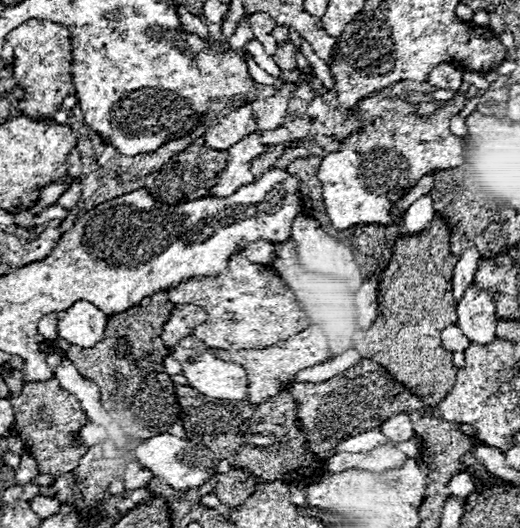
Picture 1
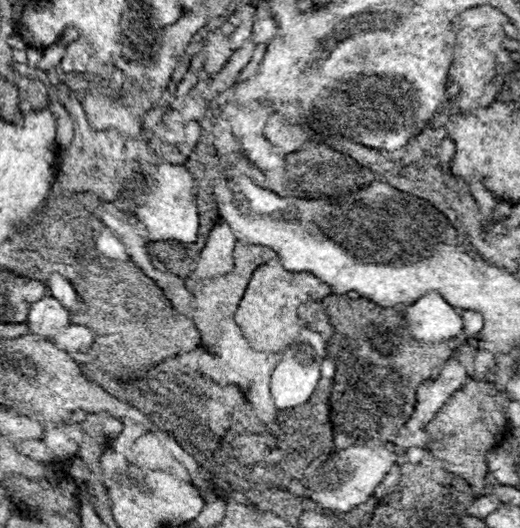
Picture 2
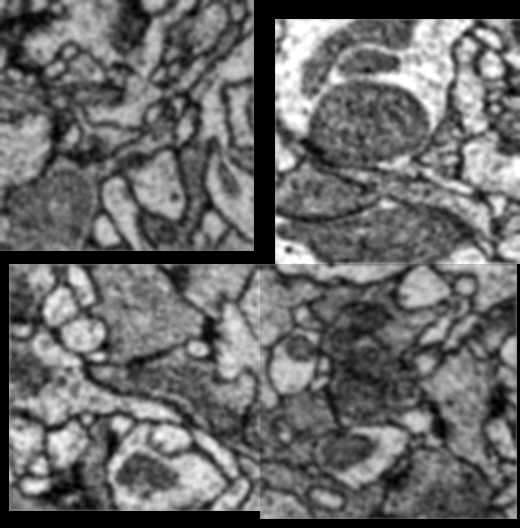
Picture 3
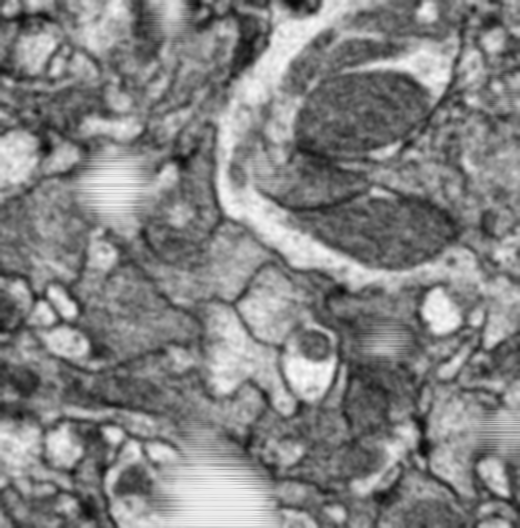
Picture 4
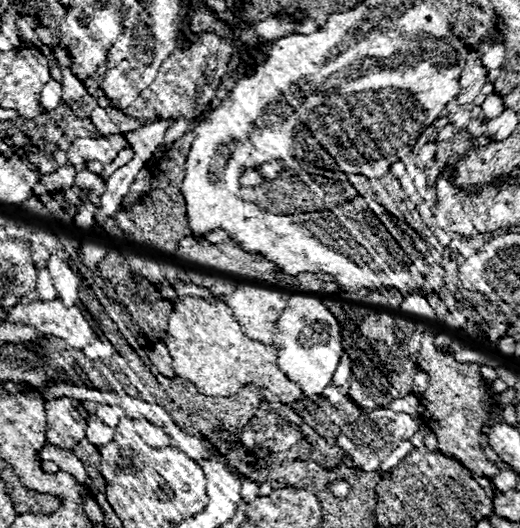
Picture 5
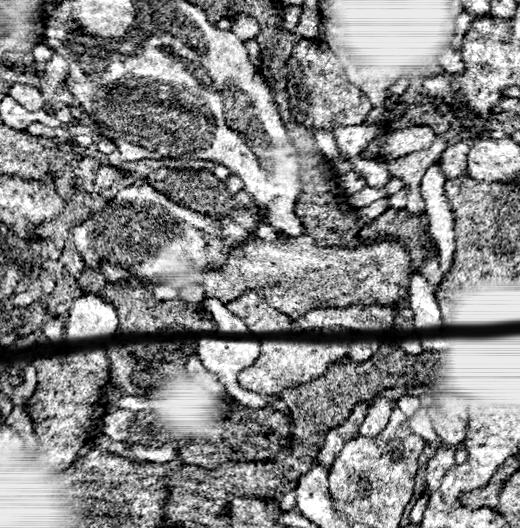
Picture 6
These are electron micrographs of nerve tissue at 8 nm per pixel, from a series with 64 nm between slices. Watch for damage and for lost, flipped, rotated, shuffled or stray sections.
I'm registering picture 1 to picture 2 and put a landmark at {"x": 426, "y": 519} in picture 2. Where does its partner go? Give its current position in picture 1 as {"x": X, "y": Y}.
{"x": 97, "y": 512}

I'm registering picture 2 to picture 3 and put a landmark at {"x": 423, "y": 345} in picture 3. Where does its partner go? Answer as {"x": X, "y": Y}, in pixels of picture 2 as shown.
{"x": 436, "y": 378}

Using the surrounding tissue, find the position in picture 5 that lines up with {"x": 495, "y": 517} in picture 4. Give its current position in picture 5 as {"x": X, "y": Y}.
{"x": 512, "y": 493}

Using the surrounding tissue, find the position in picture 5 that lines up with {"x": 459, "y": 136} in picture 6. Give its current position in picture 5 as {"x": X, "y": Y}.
{"x": 49, "y": 156}

